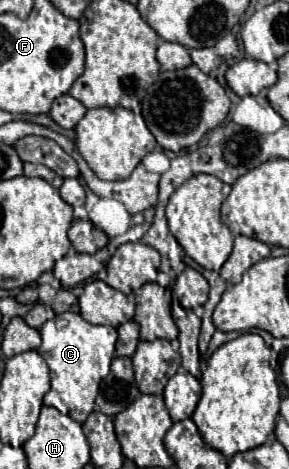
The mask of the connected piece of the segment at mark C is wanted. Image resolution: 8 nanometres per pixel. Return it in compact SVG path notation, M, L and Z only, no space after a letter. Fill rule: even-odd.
M65 312L47 320L39 332L43 342L37 352L49 364L51 388L57 390L61 400L67 404L69 416L77 422L85 422L85 418L93 412L99 382L109 374L109 366L115 356L117 330L113 326L93 326L85 322L81 314Z

